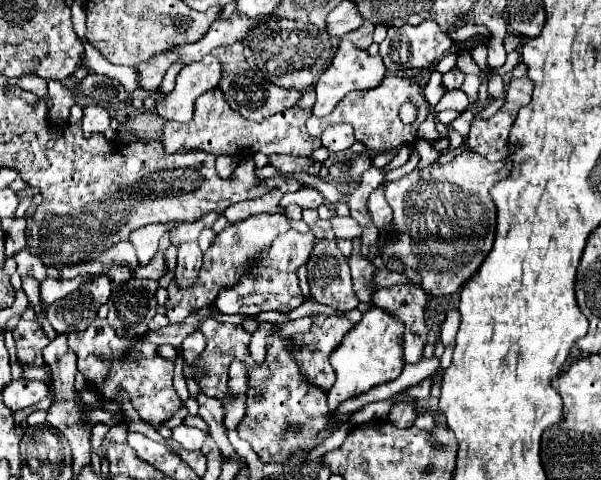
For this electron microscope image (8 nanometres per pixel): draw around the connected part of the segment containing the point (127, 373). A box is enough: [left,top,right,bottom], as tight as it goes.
[68,319,182,423]

